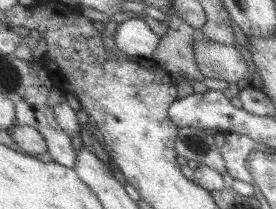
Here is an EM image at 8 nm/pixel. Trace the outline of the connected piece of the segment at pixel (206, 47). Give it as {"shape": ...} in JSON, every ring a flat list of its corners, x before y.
{"shape":[[194,29,192,53,199,72,205,78,236,84,247,76,245,61,233,44,214,43,202,35,201,29]]}

